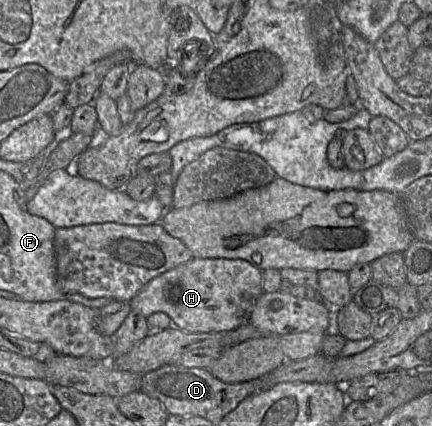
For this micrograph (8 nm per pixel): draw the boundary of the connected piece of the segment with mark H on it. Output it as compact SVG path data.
M192 258L191 260L153 278L129 302L131 311L148 317L162 312L170 317L172 326L185 332L227 332L247 321L257 299L263 294L262 272L243 259Z

